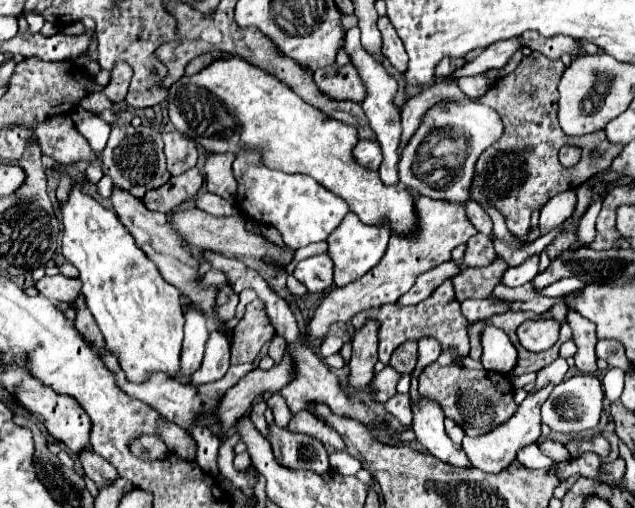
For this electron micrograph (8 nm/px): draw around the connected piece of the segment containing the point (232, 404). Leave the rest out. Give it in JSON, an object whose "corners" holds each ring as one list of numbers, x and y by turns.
{"corners":[[283,356,279,364,275,364,271,370,255,368,245,378,239,380,219,402,219,420,223,428,231,428,237,424,239,418,243,418,253,404,253,400,263,392,279,392,279,388,287,386,291,382,291,356]]}

